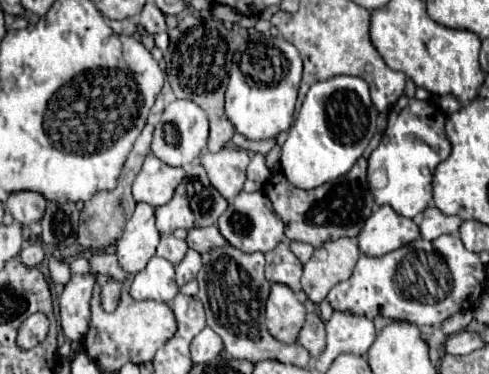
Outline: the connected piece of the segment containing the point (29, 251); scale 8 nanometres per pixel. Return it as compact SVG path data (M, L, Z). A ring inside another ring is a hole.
M25 245L23 251L19 253L19 259L27 267L37 267L45 257L45 251L41 245Z

